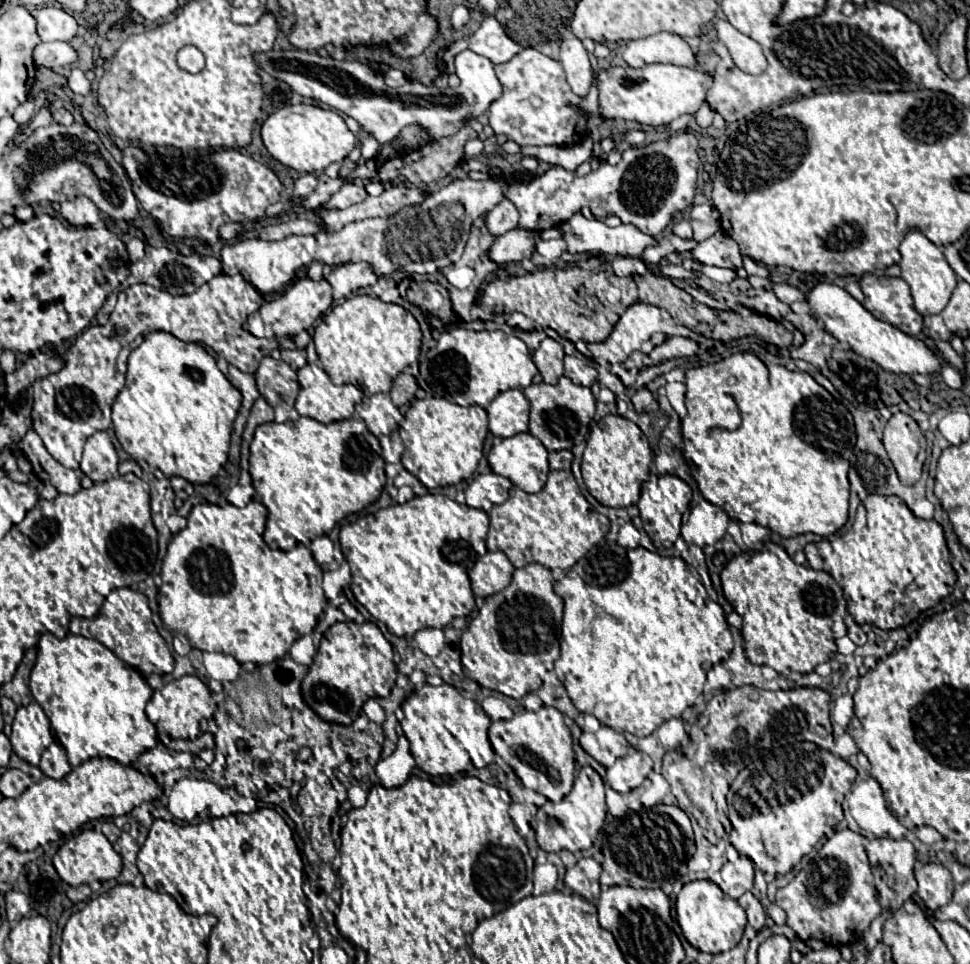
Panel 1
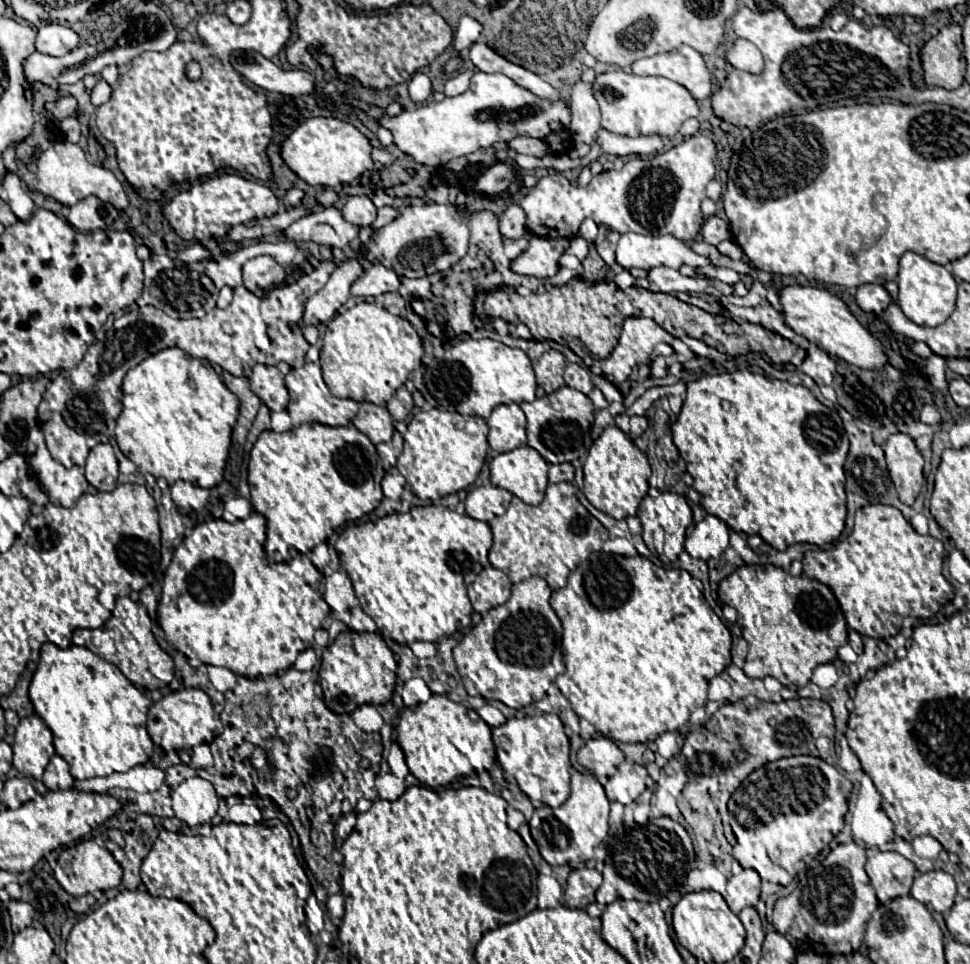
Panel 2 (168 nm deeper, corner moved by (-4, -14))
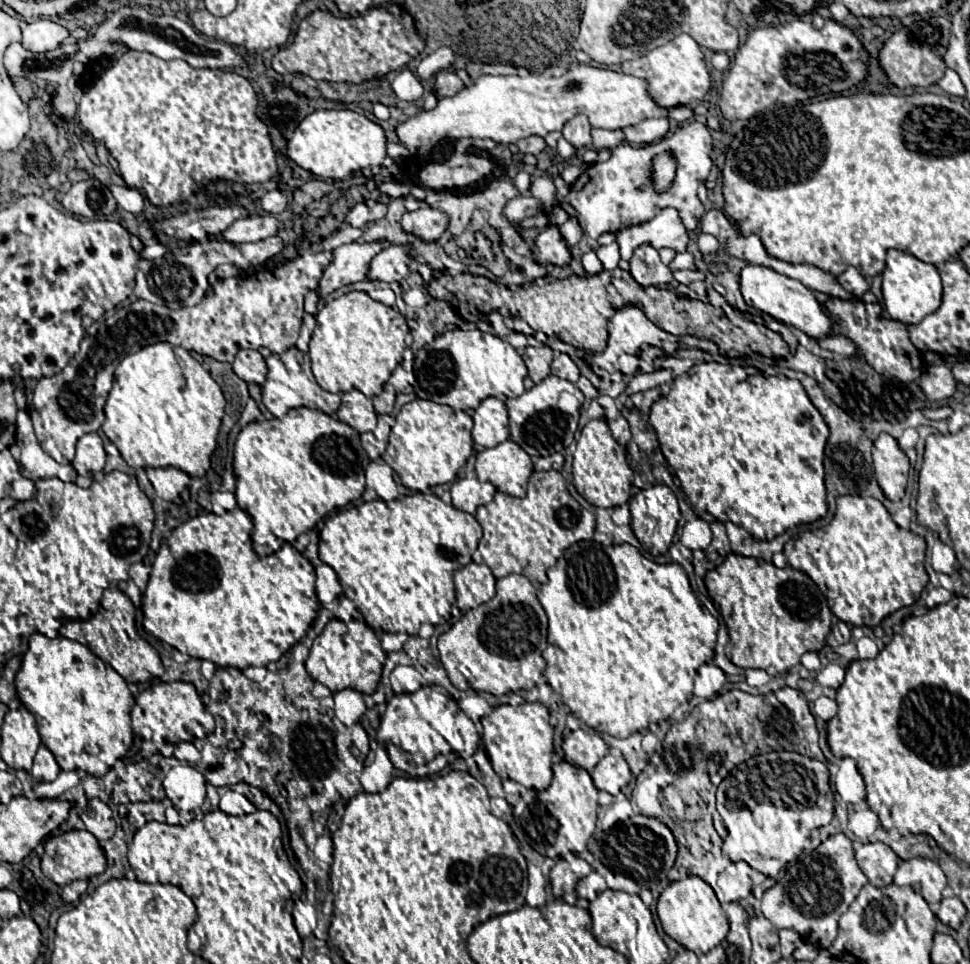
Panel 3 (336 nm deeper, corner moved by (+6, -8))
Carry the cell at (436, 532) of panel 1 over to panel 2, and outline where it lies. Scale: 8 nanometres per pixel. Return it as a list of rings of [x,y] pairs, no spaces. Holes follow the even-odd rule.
[[[415,506],[407,514],[391,514],[377,522],[347,526],[335,544],[339,562],[353,582],[363,612],[375,620],[383,636],[391,636],[405,646],[417,640],[437,642],[461,626],[471,626],[473,608],[467,596],[465,572],[479,572],[479,558],[487,554],[489,548],[491,528],[487,522],[457,514],[445,506]]]

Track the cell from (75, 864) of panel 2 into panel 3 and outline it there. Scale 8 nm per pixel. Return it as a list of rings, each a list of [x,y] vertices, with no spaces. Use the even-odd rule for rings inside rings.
[[[69,830],[69,832],[61,832],[59,836],[51,836],[45,842],[45,852],[41,856],[43,874],[59,886],[71,884],[73,880],[83,880],[83,878],[89,880],[91,876],[101,874],[105,866],[107,866],[107,860],[101,846],[97,838],[87,830]]]

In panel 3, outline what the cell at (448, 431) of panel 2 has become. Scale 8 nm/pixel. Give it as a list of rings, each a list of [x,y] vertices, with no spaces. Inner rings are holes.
[[[417,398],[405,404],[395,416],[383,460],[399,474],[401,484],[409,490],[425,492],[429,486],[453,482],[459,468],[463,468],[473,454],[471,428],[473,420],[465,412],[455,412],[451,406]]]

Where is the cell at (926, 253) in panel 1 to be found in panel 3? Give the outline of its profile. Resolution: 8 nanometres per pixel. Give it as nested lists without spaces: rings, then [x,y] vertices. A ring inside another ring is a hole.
[[[887,250],[887,264],[883,276],[883,300],[885,310],[893,320],[903,324],[919,324],[927,314],[941,306],[941,278],[933,264],[925,264],[909,252]]]

